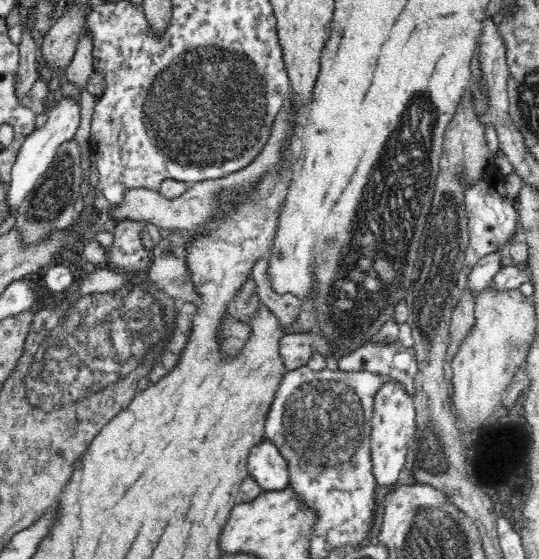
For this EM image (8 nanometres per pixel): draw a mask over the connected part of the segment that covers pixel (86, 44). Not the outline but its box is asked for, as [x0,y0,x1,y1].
[63,31,94,91]

